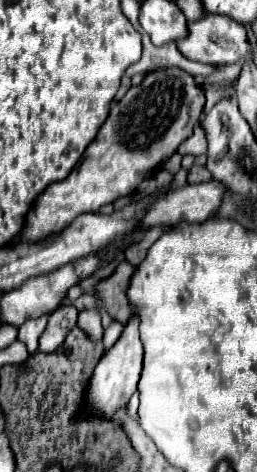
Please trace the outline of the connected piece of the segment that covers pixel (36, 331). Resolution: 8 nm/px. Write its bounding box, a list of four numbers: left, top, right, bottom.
[18,316,48,354]

